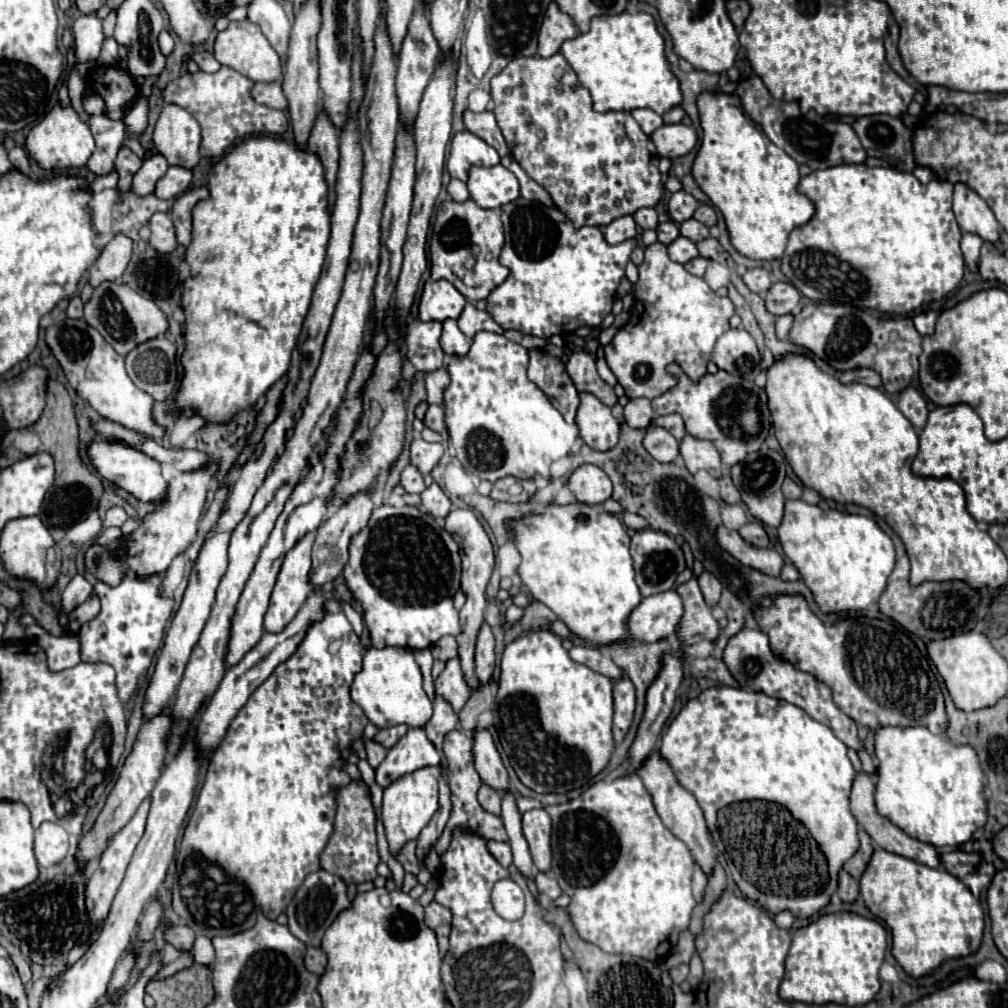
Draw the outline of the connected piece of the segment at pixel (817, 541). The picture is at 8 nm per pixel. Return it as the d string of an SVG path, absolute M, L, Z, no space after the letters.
M787 500L779 526L779 542L785 556L795 564L823 614L865 610L885 592L887 578L895 568L895 548L891 538L875 520L839 510L823 512L803 500Z

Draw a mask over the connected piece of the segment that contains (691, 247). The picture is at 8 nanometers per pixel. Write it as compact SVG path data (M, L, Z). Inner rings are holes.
M679 236L679 240L675 240L675 242L669 246L669 256L671 256L671 260L675 260L675 262L679 262L679 264L685 264L685 262L689 262L689 260L701 256L701 254L699 254L695 242Z

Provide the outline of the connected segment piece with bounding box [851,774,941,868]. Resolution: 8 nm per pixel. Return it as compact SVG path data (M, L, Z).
M857 774L855 776L855 784L853 784L853 792L851 792L851 812L857 818L859 826L873 838L875 846L877 848L883 848L887 852L893 852L893 854L911 858L915 862L921 862L921 864L925 864L929 868L939 868L941 866L941 856L939 856L937 848L931 846L931 844L925 844L925 842L919 842L919 840L909 838L903 830L899 830L897 826L893 826L887 818L879 816L879 812L875 808L875 796L873 794L875 794L875 782L867 774Z

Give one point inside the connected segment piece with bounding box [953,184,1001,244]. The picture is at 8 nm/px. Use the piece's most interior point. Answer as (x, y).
(973, 215)

